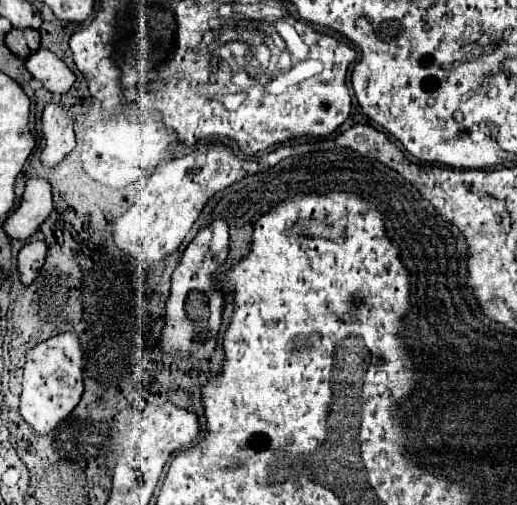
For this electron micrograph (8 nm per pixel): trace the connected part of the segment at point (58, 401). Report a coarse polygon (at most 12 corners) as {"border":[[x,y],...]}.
{"border":[[74,332],[26,354],[20,414],[38,436],[76,408]]}

